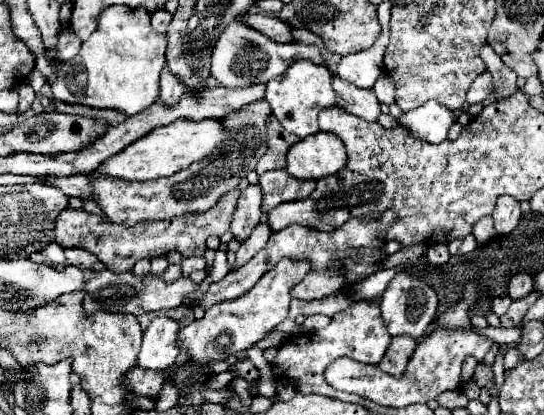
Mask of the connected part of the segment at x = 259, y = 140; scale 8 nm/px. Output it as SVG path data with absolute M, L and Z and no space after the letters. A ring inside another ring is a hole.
M261 99L253 101L237 111L227 113L221 119L227 137L221 147L217 147L205 161L193 163L181 173L169 177L169 181L155 181L155 185L117 185L115 181L97 181L91 173L87 175L93 181L93 189L97 193L97 205L107 213L107 217L115 223L137 225L141 221L165 221L171 217L181 217L187 213L205 213L217 201L235 189L249 171L253 171L267 149L267 121L271 117L271 105Z

